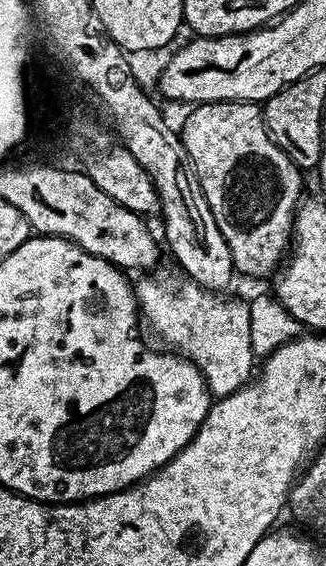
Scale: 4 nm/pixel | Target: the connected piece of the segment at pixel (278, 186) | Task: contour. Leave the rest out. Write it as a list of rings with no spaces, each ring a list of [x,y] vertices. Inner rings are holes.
[[[203,102],[191,110],[194,111],[180,125],[180,137],[208,200],[208,208],[212,208],[216,228],[220,228],[232,252],[235,271],[239,275],[251,274],[254,278],[262,278],[287,255],[288,243],[294,232],[294,219],[304,198],[303,171],[274,143],[266,130],[259,103]]]

